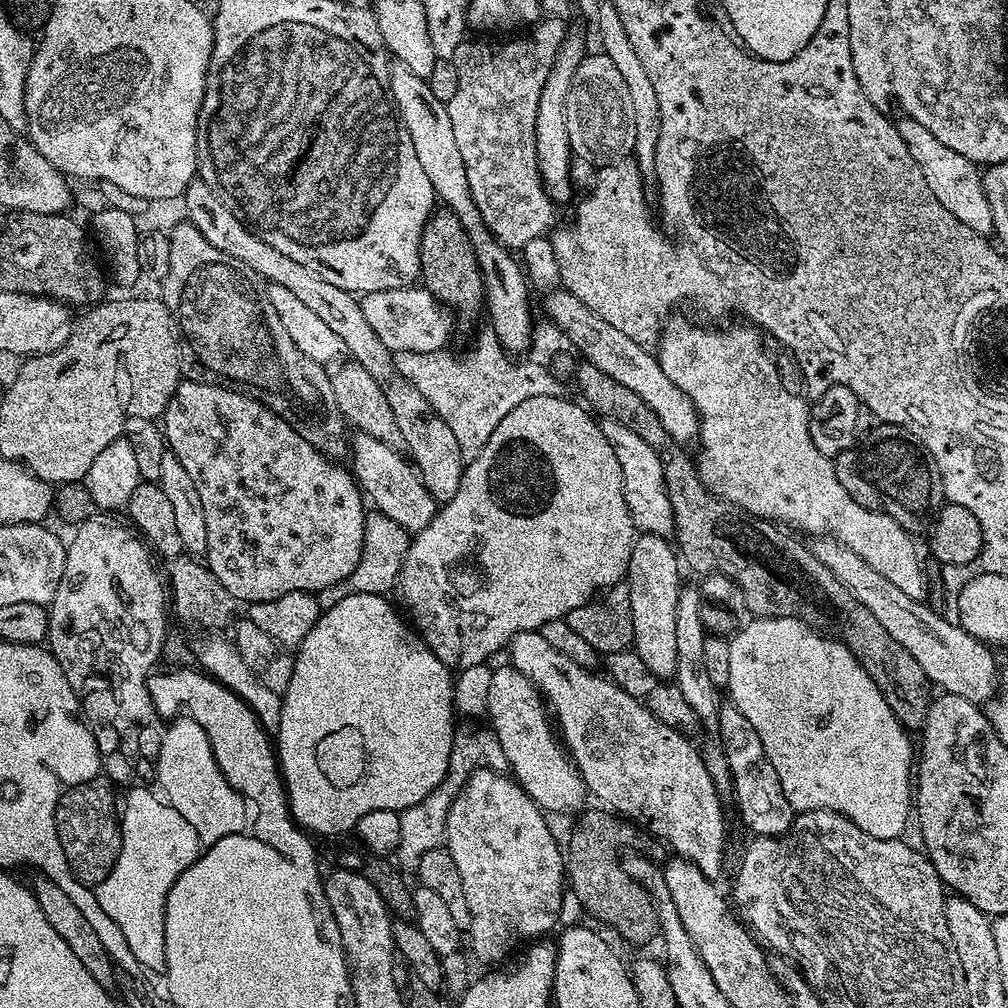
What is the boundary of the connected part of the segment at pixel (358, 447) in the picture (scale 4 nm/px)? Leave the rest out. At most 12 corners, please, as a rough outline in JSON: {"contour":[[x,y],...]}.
{"contour":[[357,431],[350,471],[371,507],[410,534],[438,502],[397,449]]}

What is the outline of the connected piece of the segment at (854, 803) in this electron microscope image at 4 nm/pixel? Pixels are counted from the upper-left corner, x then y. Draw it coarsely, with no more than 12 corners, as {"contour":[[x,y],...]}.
{"contour":[[730,640],[731,703],[786,802],[899,840],[914,744],[847,646]]}

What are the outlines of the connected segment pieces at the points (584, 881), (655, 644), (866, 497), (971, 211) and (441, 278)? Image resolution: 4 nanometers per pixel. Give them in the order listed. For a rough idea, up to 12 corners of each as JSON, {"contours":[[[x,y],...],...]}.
{"contours":[[[585,807],[566,840],[566,880],[597,925],[632,944],[660,930],[626,874],[637,829]],[[665,537],[632,541],[632,648],[671,681],[682,561]],[[881,423],[835,457],[854,502],[931,529],[942,478],[920,441]],[[895,121],[926,186],[958,222],[988,236],[994,214],[978,165],[922,122]],[[437,207],[420,235],[420,280],[457,317],[486,308],[468,232]]]}

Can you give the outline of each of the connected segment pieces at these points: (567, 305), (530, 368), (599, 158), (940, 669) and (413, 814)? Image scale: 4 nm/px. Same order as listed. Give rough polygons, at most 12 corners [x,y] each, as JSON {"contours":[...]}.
{"contours":[[[565,290],[553,325],[587,363],[658,414],[688,446],[699,412],[659,359]],[[491,326],[462,356],[395,353],[465,461],[552,376]],[[585,55],[566,130],[597,169],[636,146],[630,86],[610,58]],[[854,550],[810,551],[906,646],[941,693],[983,705],[993,649],[902,594]],[[462,723],[446,778],[399,813],[394,860],[415,873],[444,844],[446,814],[472,772],[509,771],[491,727]]]}

